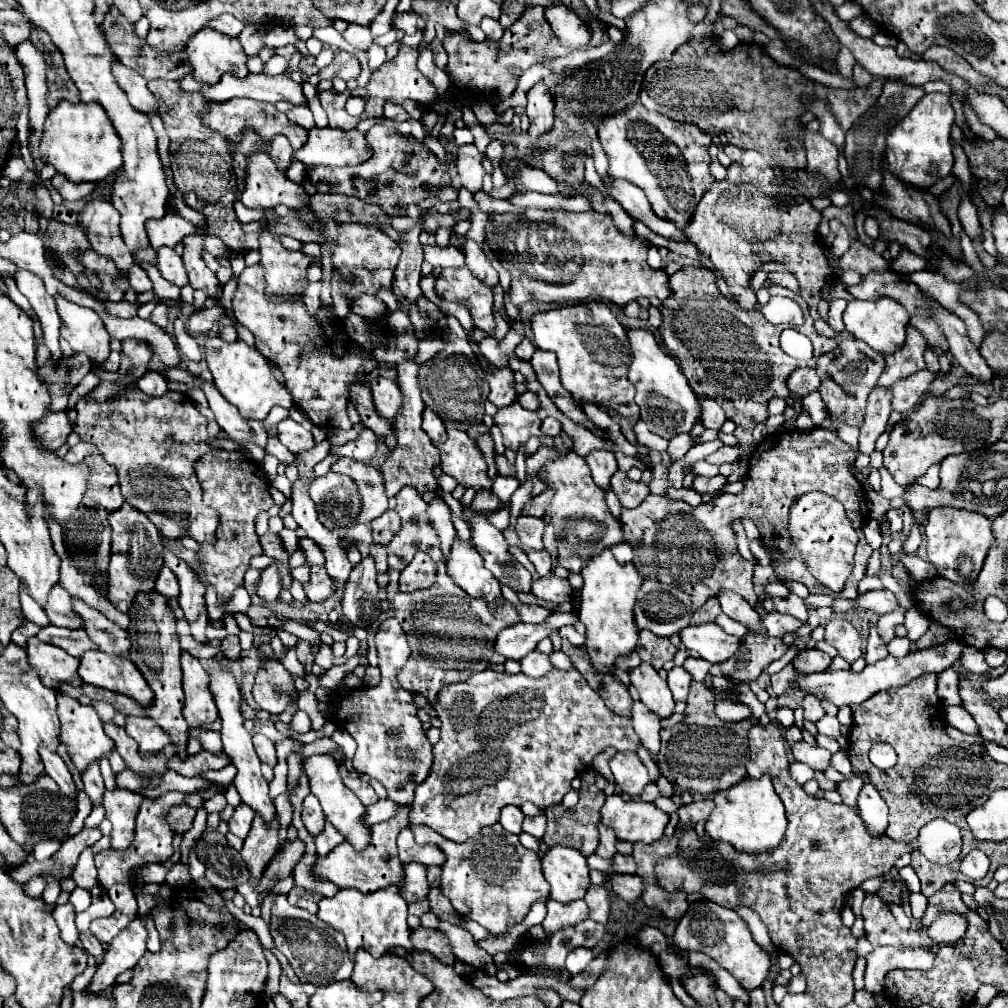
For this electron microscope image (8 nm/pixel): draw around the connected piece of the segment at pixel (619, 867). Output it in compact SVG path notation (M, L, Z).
M617 855L613 859L613 871L619 874L635 874L637 865L633 861L633 857L623 857L623 855Z

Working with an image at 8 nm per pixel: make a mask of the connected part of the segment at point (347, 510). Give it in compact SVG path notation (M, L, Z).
M327 473L311 483L311 499L317 505L319 521L329 527L351 527L361 511L361 495L357 485L339 473Z

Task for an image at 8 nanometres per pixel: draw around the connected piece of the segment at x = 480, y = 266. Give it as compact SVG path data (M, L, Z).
M467 239L463 243L465 247L465 263L467 267L471 269L471 273L481 279L483 283L487 283L489 287L495 287L497 285L497 271L491 267L485 251L481 249L481 245L473 239Z

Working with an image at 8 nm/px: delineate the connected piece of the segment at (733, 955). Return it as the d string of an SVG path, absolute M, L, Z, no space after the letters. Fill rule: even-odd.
M697 901L689 905L689 911L679 919L679 925L673 935L673 943L681 949L701 951L709 955L725 971L729 971L747 991L761 987L761 983L769 973L769 957L763 951L763 947L753 941L747 925L737 917L735 911L725 909L711 901Z

